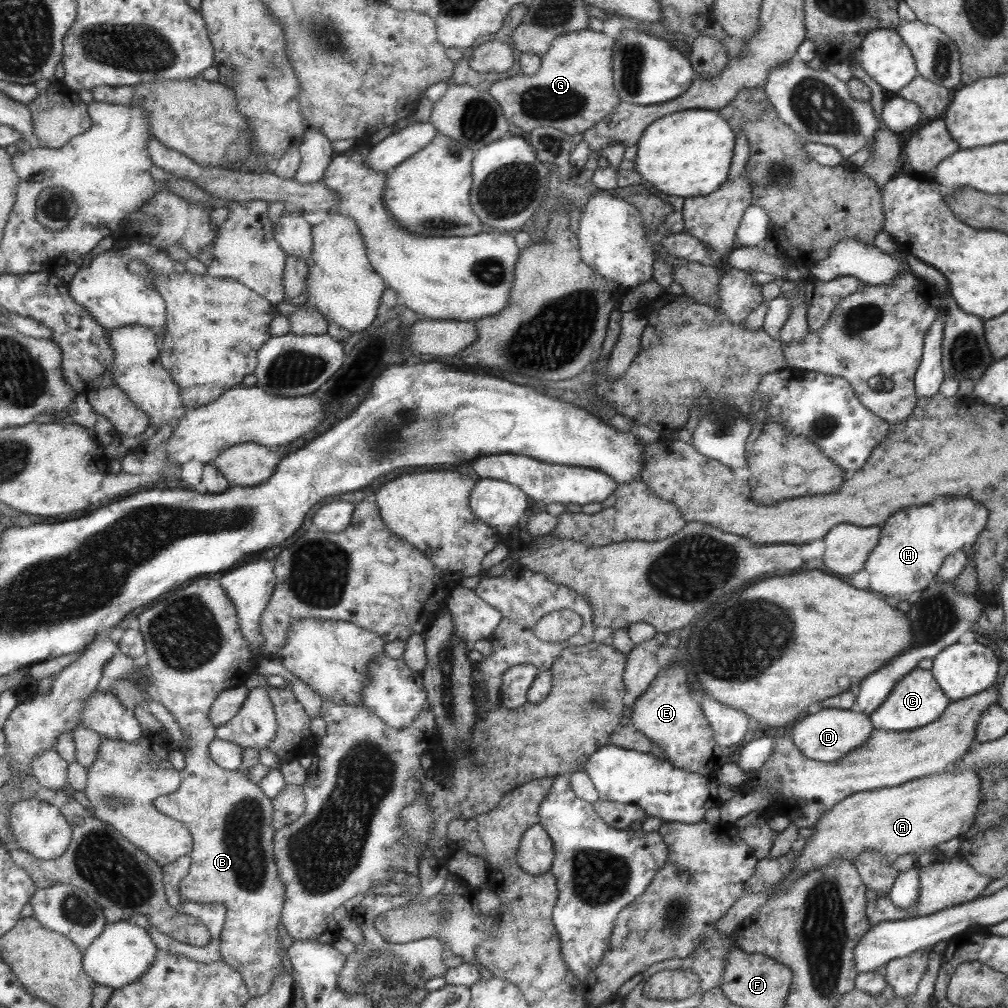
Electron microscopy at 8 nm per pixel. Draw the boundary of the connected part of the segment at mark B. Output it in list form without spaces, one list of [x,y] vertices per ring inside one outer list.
[[[203,578],[191,586],[171,592],[166,599],[143,611],[138,620],[140,632],[145,638],[144,660],[152,672],[150,684],[153,691],[157,699],[175,715],[180,727],[190,733],[191,739],[190,749],[186,752],[186,767],[182,771],[182,786],[176,793],[155,801],[163,814],[184,822],[194,838],[194,849],[190,854],[192,865],[180,882],[182,898],[186,902],[227,905],[226,923],[221,935],[222,960],[239,971],[251,997],[261,997],[273,989],[275,980],[284,970],[290,969],[288,960],[279,954],[279,924],[284,915],[287,889],[274,855],[277,832],[274,827],[274,800],[241,770],[228,771],[210,755],[210,744],[216,739],[217,728],[210,721],[210,710],[223,691],[239,687],[241,680],[237,680],[237,674],[241,664],[251,658],[252,648],[243,636],[236,604],[229,598],[222,583],[213,578]]]

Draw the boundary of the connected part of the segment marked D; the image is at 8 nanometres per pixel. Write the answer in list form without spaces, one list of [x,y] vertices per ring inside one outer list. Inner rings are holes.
[[[835,708],[820,710],[817,714],[809,714],[809,716],[801,716],[790,726],[789,732],[791,732],[794,745],[807,758],[819,762],[833,762],[845,757],[847,753],[861,746],[874,730],[870,718],[863,716],[863,713],[857,714],[857,711],[851,709]]]

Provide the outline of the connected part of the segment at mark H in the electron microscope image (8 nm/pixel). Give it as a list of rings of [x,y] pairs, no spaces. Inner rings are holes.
[[[943,496],[931,500],[931,503],[927,505],[908,507],[895,512],[883,523],[878,545],[870,552],[870,557],[867,558],[866,565],[863,566],[863,570],[869,576],[869,590],[875,594],[883,594],[883,596],[900,598],[901,600],[907,600],[911,593],[925,590],[935,579],[938,570],[951,553],[958,550],[966,554],[969,552],[971,545],[977,541],[978,535],[985,529],[988,520],[989,512],[983,507],[983,504],[966,497]]]

